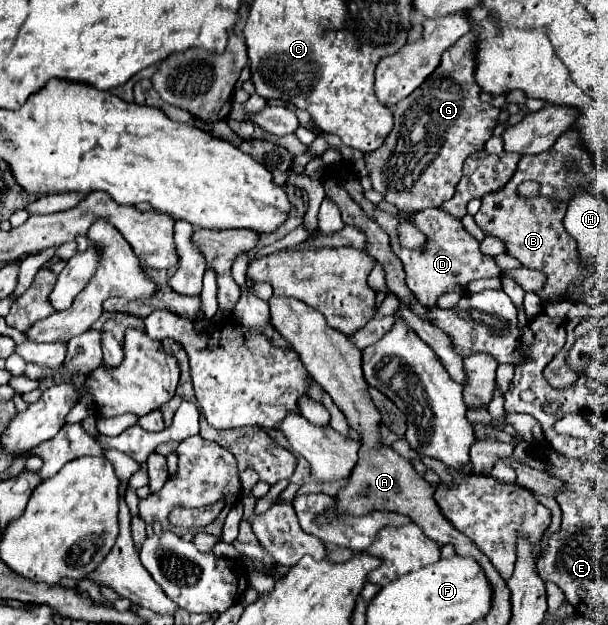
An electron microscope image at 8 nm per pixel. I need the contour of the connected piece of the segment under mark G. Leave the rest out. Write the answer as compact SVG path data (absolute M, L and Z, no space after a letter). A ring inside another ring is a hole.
M471 32L459 38L449 50L445 50L437 70L413 94L409 94L395 106L395 126L387 136L387 142L379 150L365 154L365 162L373 180L373 190L381 192L387 202L395 204L401 210L403 218L409 218L423 208L439 208L445 200L453 198L455 186L461 180L461 168L465 158L483 150L485 142L493 134L493 128L497 126L501 110L479 100L481 88L473 78L475 72L473 52L475 34Z

